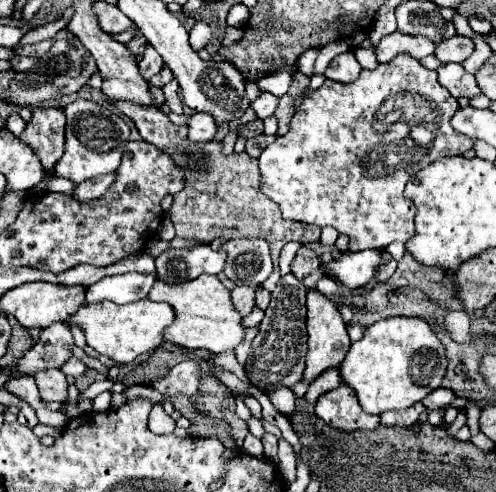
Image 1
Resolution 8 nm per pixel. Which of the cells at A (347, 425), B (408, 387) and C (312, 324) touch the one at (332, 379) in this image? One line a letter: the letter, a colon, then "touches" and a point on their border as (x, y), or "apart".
A: touches (327, 392)
B: touches (339, 375)
C: touches (322, 373)

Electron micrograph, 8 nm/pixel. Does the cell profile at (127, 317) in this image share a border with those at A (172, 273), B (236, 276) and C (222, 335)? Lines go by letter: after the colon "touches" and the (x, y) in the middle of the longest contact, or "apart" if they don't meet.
A: apart
B: apart
C: touches (171, 309)

